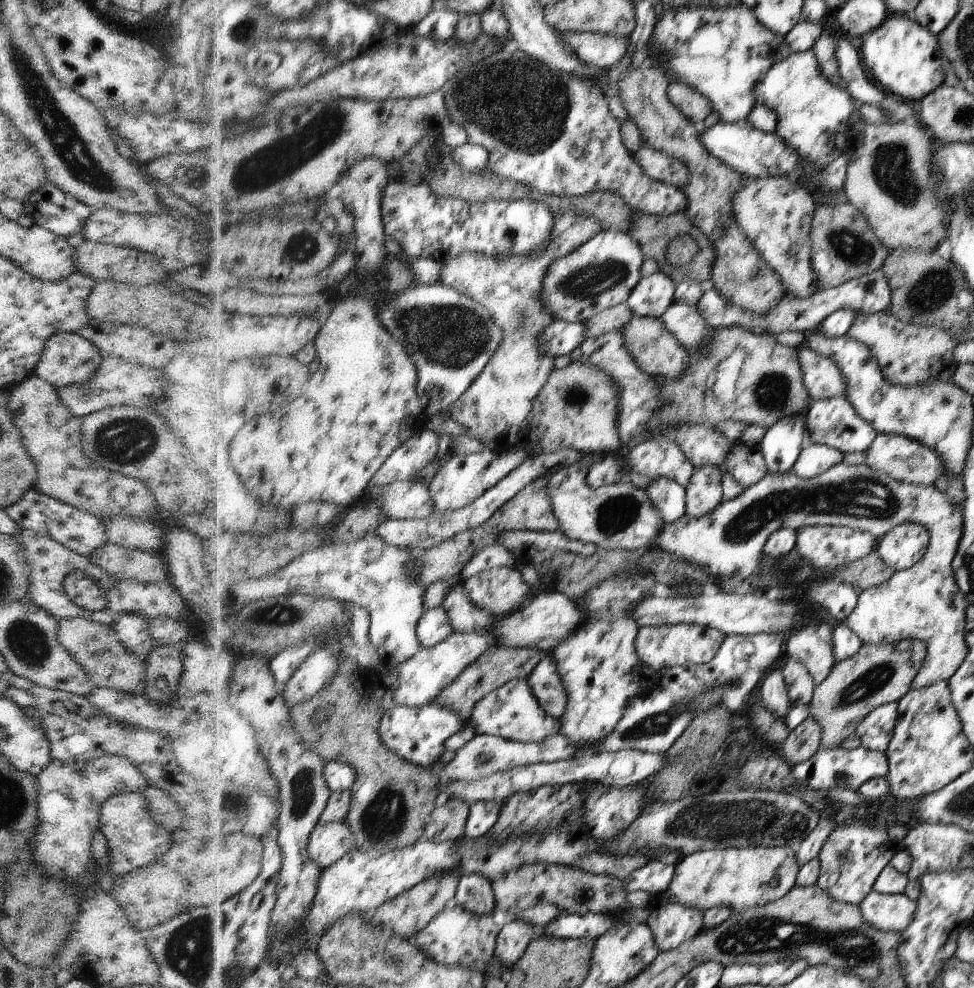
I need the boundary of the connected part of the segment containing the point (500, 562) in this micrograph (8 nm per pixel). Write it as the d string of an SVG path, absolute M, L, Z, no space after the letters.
M490 545L483 548L467 562L461 573L460 580L466 580L476 573L493 568L512 567L516 565L516 562L513 554L504 545Z

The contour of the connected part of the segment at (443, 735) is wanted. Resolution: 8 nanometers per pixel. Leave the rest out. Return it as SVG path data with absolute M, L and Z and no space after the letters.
M438 702L421 707L402 705L388 710L383 716L381 737L384 744L398 754L401 760L437 769L447 751L446 742L464 727L464 722L455 710L446 708Z

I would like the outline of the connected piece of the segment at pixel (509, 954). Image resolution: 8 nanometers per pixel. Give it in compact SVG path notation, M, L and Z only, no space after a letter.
M514 920L505 924L496 937L493 960L504 969L510 968L520 960L526 947L536 935L537 928L530 923Z

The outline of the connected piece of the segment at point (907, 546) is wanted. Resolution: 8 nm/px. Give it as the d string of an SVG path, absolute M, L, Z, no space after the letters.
M905 522L896 525L875 546L880 558L895 571L901 571L915 565L920 559L926 559L930 551L930 531L920 523Z

